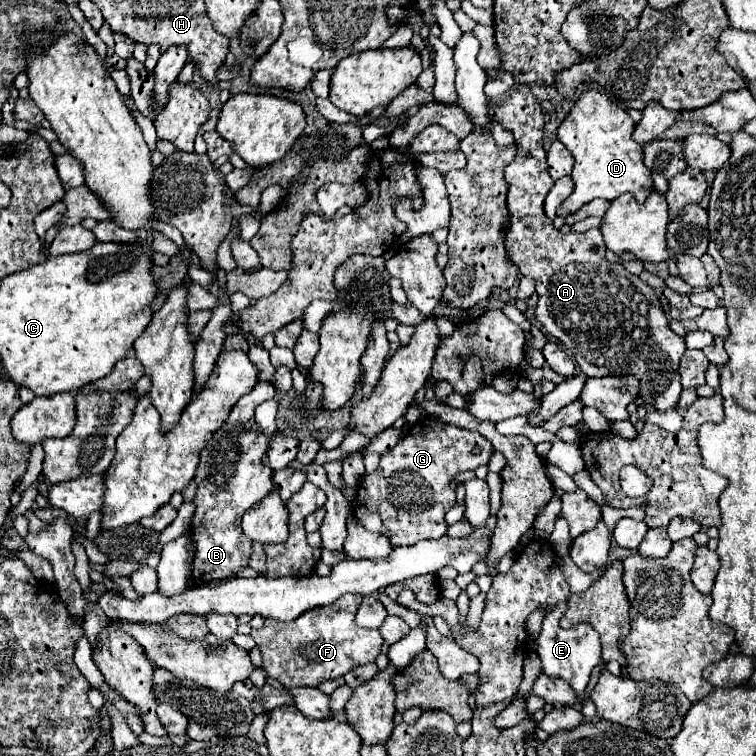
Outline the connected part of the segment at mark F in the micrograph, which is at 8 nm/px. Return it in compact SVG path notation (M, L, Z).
M343 595L329 607L311 609L305 615L289 623L265 621L263 629L253 629L255 639L263 655L263 671L279 679L289 687L317 687L327 679L343 677L359 665L373 663L381 651L381 635L377 631L363 629L355 623L355 611L361 605L363 595Z

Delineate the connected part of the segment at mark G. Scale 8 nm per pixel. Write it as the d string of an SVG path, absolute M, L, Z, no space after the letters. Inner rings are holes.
M425 417L416 422L391 451L387 451L387 453L381 455L381 463L379 463L379 467L377 467L371 475L365 475L365 477L363 477L361 485L357 487L357 495L355 495L355 499L353 499L353 515L355 515L355 519L357 519L367 531L379 531L379 533L387 535L389 541L391 541L391 545L413 545L413 543L417 543L417 541L421 541L421 539L437 539L437 537L443 537L443 535L447 533L445 513L455 505L455 491L451 491L451 487L449 487L451 477L453 477L455 473L469 471L469 469L475 469L475 467L479 467L479 465L487 465L489 459L491 459L491 453L493 453L493 445L491 445L489 439L485 439L481 433L469 431L469 429L461 429L461 427L443 423L443 421L438 421L432 417ZM473 447L479 447L479 449L481 449L481 455L473 455L473 453L471 453ZM389 513L417 513L417 515L415 515L415 517L399 517L399 515L397 515L397 517L389 517Z

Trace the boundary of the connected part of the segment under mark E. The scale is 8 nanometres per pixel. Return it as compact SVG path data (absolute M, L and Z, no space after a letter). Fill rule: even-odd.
M547 615L545 617L541 635L533 643L533 651L541 659L543 673L553 675L553 677L561 677L573 687L575 693L583 693L587 683L589 683L591 669L601 661L599 635L587 623L581 623L581 625L571 627L571 629L561 629L559 627L559 617L561 615Z

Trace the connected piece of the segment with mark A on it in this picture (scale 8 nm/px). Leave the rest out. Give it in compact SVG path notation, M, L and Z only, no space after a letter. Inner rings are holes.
M519 85L501 103L495 103L493 109L495 119L503 125L505 131L513 133L517 143L517 155L505 167L505 181L509 185L507 209L511 215L511 231L505 237L505 249L511 261L519 267L521 275L529 275L537 281L537 323L541 325L541 329L545 329L547 335L561 341L561 345L569 351L569 355L577 361L577 365L587 377L617 375L617 369L625 369L619 375L637 375L641 383L641 397L645 403L655 405L659 411L675 409L681 393L679 361L685 353L685 341L669 329L669 321L661 309L659 297L649 285L645 285L639 277L631 275L623 265L613 265L605 259L605 247L599 229L589 229L585 233L569 231L563 235L559 229L553 227L553 221L545 215L543 201L555 182L547 173L547 153L543 151L543 113L531 89L527 85Z

